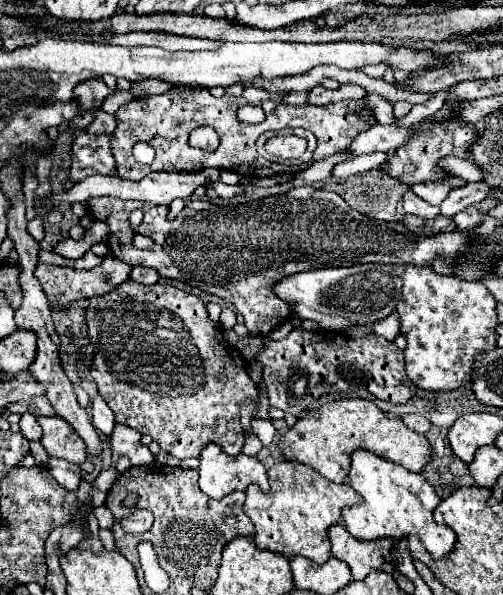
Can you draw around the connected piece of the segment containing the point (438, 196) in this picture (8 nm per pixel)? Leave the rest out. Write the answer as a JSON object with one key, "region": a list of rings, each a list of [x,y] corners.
{"region":[[[452,177],[448,182],[416,183],[411,189],[418,197],[427,203],[440,206],[452,189],[464,186],[465,184],[466,181],[462,178]]]}

